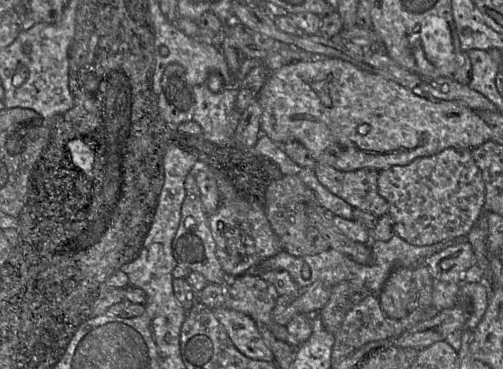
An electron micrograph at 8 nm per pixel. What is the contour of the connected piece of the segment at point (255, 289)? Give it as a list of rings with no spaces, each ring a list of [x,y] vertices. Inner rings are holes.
[[[247,272],[227,278],[224,306],[247,315],[255,323],[263,324],[277,339],[297,348],[297,343],[286,326],[277,324],[272,319],[272,310],[278,296],[274,286],[257,274]]]

